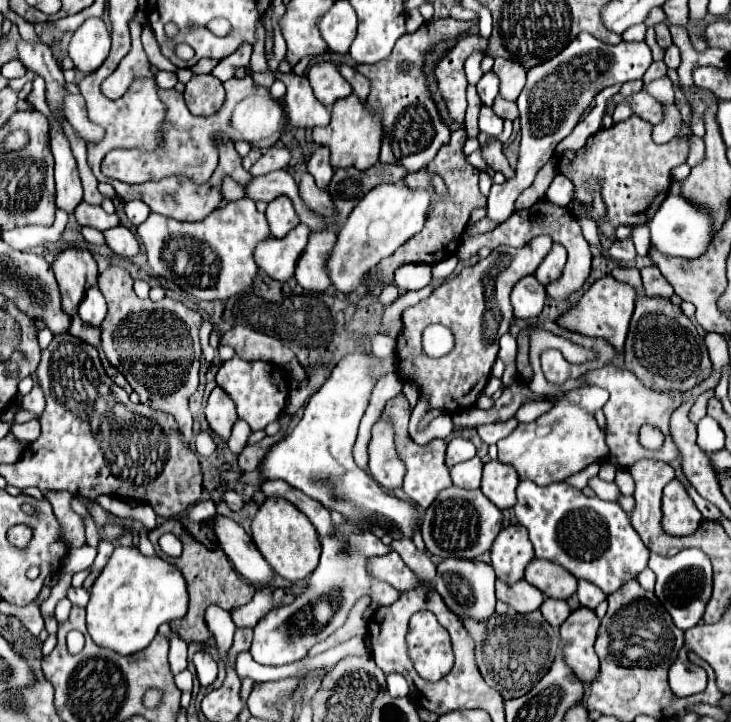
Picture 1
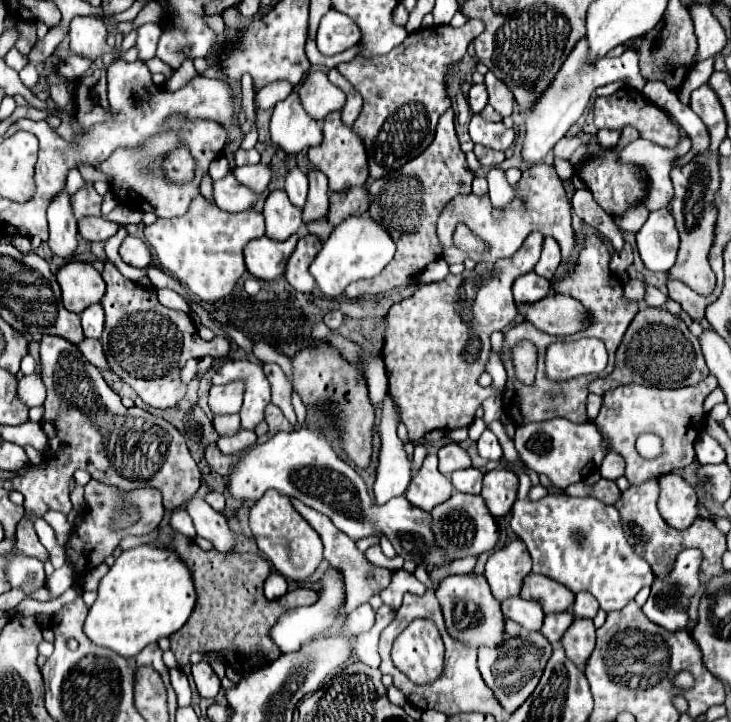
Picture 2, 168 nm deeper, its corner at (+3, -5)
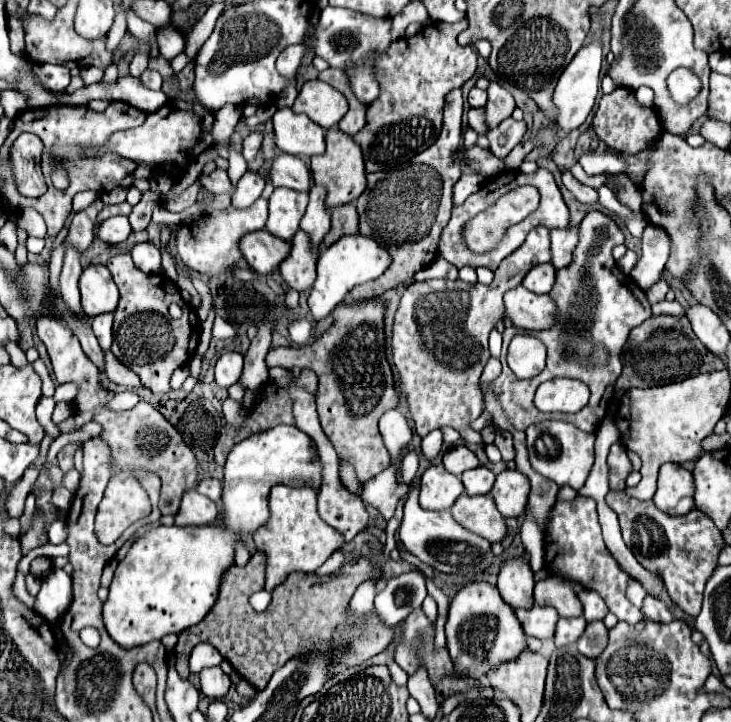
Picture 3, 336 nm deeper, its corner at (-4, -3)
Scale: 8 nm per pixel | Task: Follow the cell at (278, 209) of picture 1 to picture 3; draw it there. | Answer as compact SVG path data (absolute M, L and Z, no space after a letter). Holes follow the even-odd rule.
M277 187L269 197L269 219L265 229L283 241L289 241L299 229L299 221L305 213L307 201L307 193Z

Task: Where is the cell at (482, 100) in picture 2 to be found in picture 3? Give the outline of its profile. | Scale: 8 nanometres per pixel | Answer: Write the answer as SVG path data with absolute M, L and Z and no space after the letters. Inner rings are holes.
M473 87L471 93L469 93L469 97L467 97L467 101L469 101L471 107L483 107L485 101L487 101L487 91L481 91L481 89Z

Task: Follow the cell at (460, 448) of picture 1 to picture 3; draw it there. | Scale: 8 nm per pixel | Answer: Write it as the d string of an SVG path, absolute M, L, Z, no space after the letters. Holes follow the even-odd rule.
M455 445L455 447L445 451L443 465L445 465L445 469L449 473L459 477L463 471L469 471L469 469L477 467L479 461L477 461L477 457L475 457L475 453L471 449L467 449L465 445Z

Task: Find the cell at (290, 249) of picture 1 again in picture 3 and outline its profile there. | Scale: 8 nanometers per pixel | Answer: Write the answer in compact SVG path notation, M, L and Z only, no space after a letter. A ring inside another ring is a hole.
M261 229L257 233L245 233L239 241L239 249L249 267L259 275L269 275L289 255L289 243Z

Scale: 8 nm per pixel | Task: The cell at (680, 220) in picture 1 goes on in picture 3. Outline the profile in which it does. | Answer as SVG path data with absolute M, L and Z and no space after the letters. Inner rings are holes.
M647 225L643 231L643 253L637 265L631 269L631 279L643 289L649 291L663 273L663 267L669 257L669 235L663 229L655 229L653 225Z

